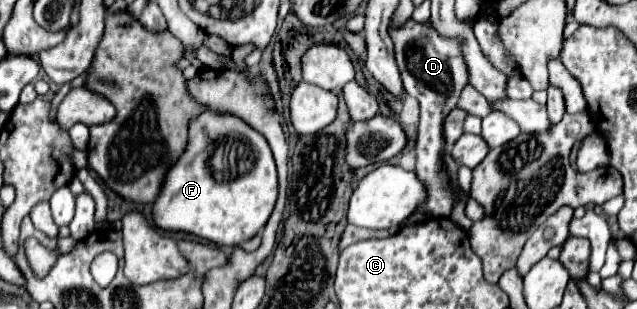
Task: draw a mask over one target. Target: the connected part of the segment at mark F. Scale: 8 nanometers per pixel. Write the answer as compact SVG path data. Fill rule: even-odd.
M206 110L204 114L198 116L198 120L194 120L190 124L190 144L188 144L186 152L182 154L182 158L166 174L162 194L154 202L154 224L162 230L176 230L176 232L194 234L194 236L204 238L204 240L218 244L218 246L236 246L236 244L240 244L260 232L260 228L266 224L266 220L270 218L270 214L274 210L276 196L278 196L276 166L274 166L274 158L272 158L271 149L268 148L264 136L258 134L256 130L252 130L239 118L220 116L212 110ZM225 139L238 139L239 142L249 145L256 154L256 162L254 162L254 170L250 170L249 173L242 174L226 184L218 184L210 174L210 154L214 154L215 149Z

